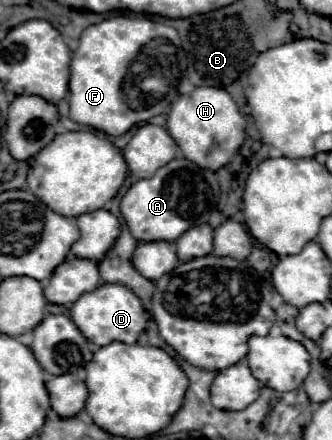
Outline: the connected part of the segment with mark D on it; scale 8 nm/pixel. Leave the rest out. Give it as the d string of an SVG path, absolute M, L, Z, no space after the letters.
M102 284L94 292L82 294L72 310L72 322L78 326L78 330L94 344L106 346L112 340L136 344L138 336L144 332L148 324L148 314L140 302L140 298L124 284Z

